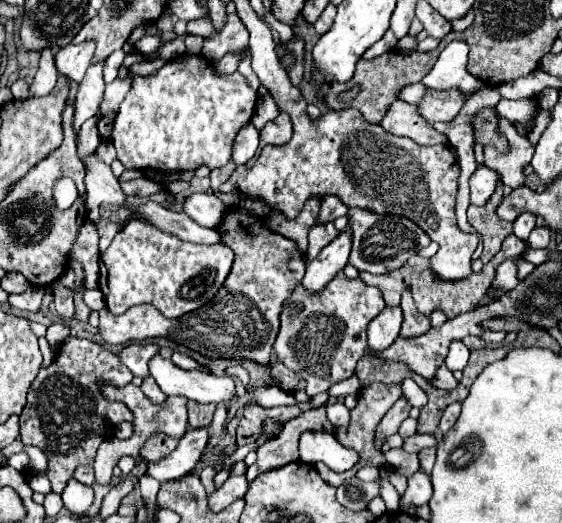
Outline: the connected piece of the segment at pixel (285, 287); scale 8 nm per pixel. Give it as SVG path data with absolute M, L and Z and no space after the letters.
M230 207L226 211L218 231L224 235L222 241L234 251L236 257L234 257L234 265L230 269L228 279L224 281L222 289L214 295L212 301L208 301L204 307L200 307L184 317L178 317L178 319L166 319L152 305L136 305L136 307L130 307L122 315L112 315L108 309L102 309L100 325L98 325L102 339L110 345L126 345L126 343L142 341L142 339L150 339L150 337L166 337L180 345L186 345L188 349L200 351L202 355L206 355L210 359L232 357L232 359L252 359L256 363L268 363L274 339L278 335L280 311L284 307L284 299L288 299L288 295L292 293L292 287L300 285L300 281L304 277L306 261L302 257L300 247L296 247L296 243L292 243L290 239L284 239L284 235L276 235L276 231L272 231L270 227L264 227L264 221L258 215L252 215L242 207Z

